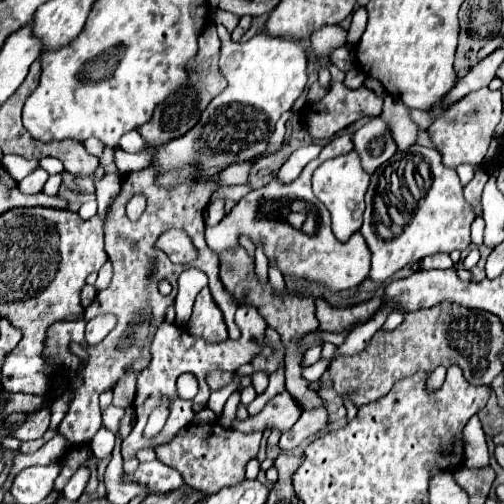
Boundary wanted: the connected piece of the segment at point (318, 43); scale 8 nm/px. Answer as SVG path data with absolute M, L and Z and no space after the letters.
M333 25L333 27L321 27L317 31L313 31L311 35L311 47L317 55L331 55L337 47L345 45L345 39L347 39L347 33Z

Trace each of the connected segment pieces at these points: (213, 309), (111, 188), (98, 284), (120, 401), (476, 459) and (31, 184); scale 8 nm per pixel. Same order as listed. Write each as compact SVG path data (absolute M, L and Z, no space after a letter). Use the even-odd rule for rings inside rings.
M203 287L199 291L193 305L193 315L187 323L187 331L213 343L227 339L227 329L223 329L223 315L215 305L209 287Z
M105 173L101 179L95 182L95 193L97 193L97 214L101 219L107 219L113 199L117 197L121 189L121 175L119 173Z
M107 261L103 267L101 267L101 271L99 271L99 277L97 277L97 281L95 281L95 291L99 293L99 291L103 291L103 289L107 289L109 287L109 283L111 283L111 261Z
M127 371L113 389L113 405L133 405L135 399L135 379L137 373Z
M473 415L467 425L465 425L465 467L477 469L477 467L487 467L489 465L489 453L487 453L487 443L485 443L485 433L481 429L481 421L477 415Z
M37 167L31 175L27 175L25 179L19 181L19 189L21 189L23 193L29 193L29 195L33 195L33 193L41 193L41 191L43 191L43 185L45 185L47 179L49 179L49 173L47 173L45 169Z

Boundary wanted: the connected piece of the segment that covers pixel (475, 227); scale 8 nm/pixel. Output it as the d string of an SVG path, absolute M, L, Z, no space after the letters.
M476 217L471 225L471 241L475 245L483 245L483 229L485 229L483 217Z

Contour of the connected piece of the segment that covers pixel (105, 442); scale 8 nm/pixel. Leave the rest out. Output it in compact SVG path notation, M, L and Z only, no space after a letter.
M101 427L101 429L95 433L95 437L87 443L87 447L91 447L91 451L93 451L93 455L95 455L97 459L109 457L111 451L113 451L113 445L115 445L115 435L113 435L113 431L109 431L107 427Z

